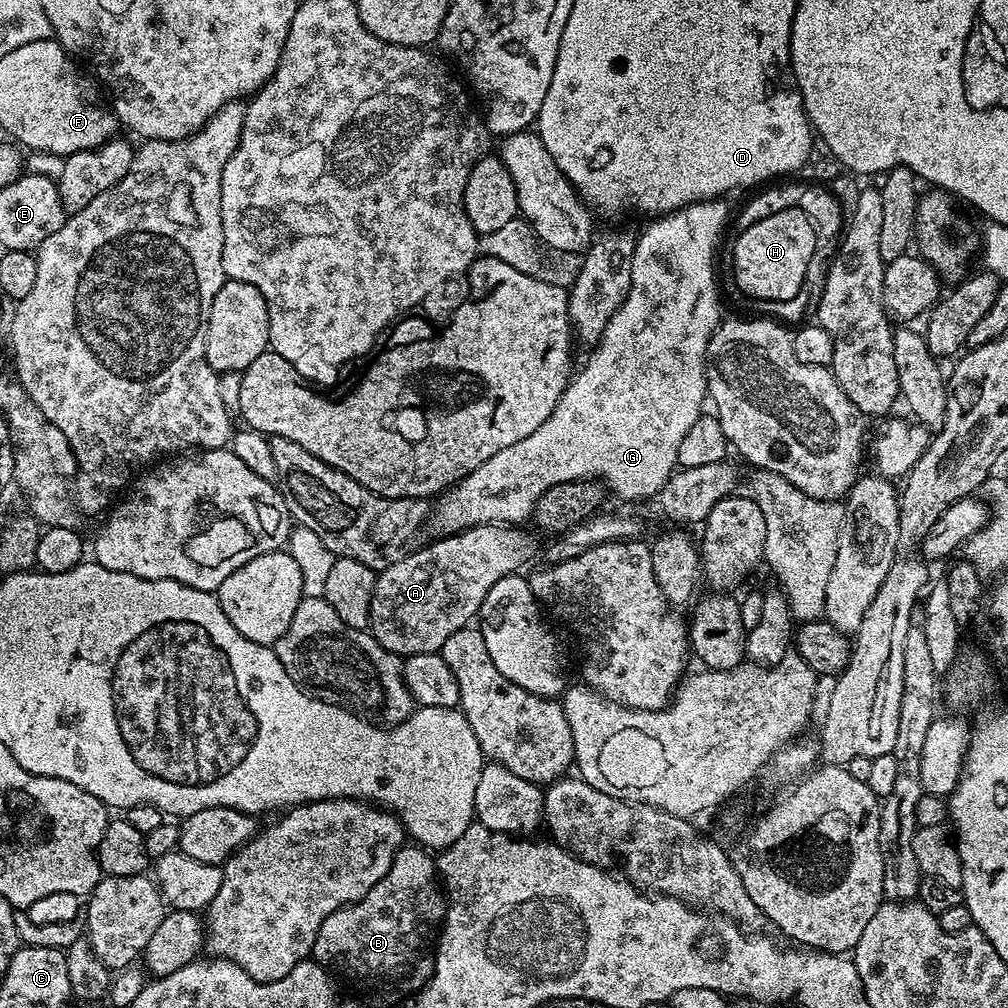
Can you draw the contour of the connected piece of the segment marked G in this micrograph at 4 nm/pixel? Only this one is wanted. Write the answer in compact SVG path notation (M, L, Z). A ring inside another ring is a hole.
M717 198L715 200L701 200L698 204L687 204L684 208L680 208L676 212L669 212L666 216L655 217L655 219L651 221L652 225L650 225L644 233L642 231L639 233L636 242L636 249L632 255L632 281L630 282L630 290L626 294L626 298L622 302L622 306L614 314L614 318L610 318L610 322L606 326L606 330L602 334L599 344L595 345L595 347L591 349L592 357L585 362L584 369L582 369L577 376L575 373L575 375L569 379L568 386L564 389L564 393L561 394L560 401L554 406L554 410L550 414L550 418L546 418L546 422L542 422L542 426L538 426L538 430L534 430L534 434L530 434L530 438L522 438L522 442L518 442L514 446L506 446L506 450L498 450L498 454L494 454L494 458L486 458L486 462L482 462L482 466L478 466L478 470L474 470L471 472L471 474L469 474L469 476L462 478L457 484L452 485L451 488L447 489L446 494L441 495L439 499L435 501L437 504L434 504L434 507L431 509L430 524L432 520L433 526L440 531L437 533L455 534L457 532L464 532L466 529L473 528L479 524L503 524L505 526L519 525L519 520L527 521L529 517L531 517L532 510L535 508L538 498L540 495L542 495L542 493L544 493L546 490L550 490L554 486L565 484L571 480L594 480L597 482L602 482L605 489L607 489L611 495L613 492L613 494L616 495L620 500L637 500L637 502L643 502L647 500L649 496L654 495L654 493L656 493L658 490L662 490L664 483L666 483L670 477L672 477L673 472L677 471L678 465L676 459L678 458L678 445L682 443L682 438L686 438L687 432L690 431L690 426L694 426L694 422L698 422L698 418L705 411L704 400L706 404L706 397L708 396L708 377L706 375L708 343L712 341L712 335L715 334L716 329L719 328L722 323L722 315L720 316L720 296L718 293L716 293L716 268L714 265L712 265L712 259L714 259L716 256L716 247L719 246L720 235L722 235L724 232L724 223L726 223L727 220L729 223L730 220L730 212L728 216L728 208L726 205L724 205L724 203L725 201L723 199Z

